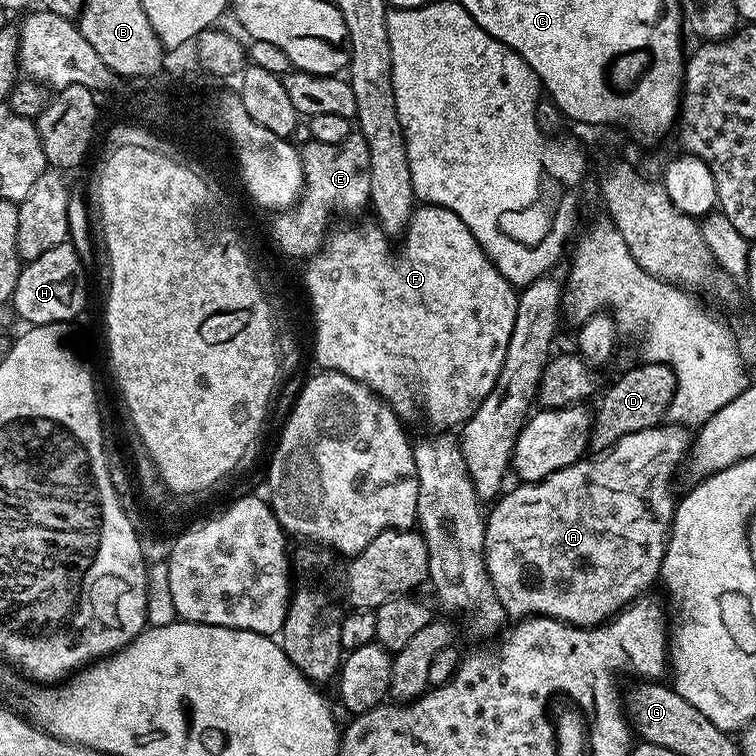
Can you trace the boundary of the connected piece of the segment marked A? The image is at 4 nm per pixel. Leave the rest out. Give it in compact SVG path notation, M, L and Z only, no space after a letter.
M671 422L661 423L654 428L638 430L634 434L626 434L613 448L603 454L593 455L593 460L581 458L576 464L566 466L544 480L533 484L517 483L513 492L505 491L491 505L484 525L484 565L488 571L490 582L498 594L498 602L502 602L505 613L512 618L527 618L529 616L549 616L567 624L576 624L580 628L595 628L605 620L611 620L616 613L621 612L627 604L645 595L648 588L660 579L660 567L668 538L672 530L672 515L676 513L677 497L672 497L672 483L676 480L676 471L682 468L690 452L689 429Z

